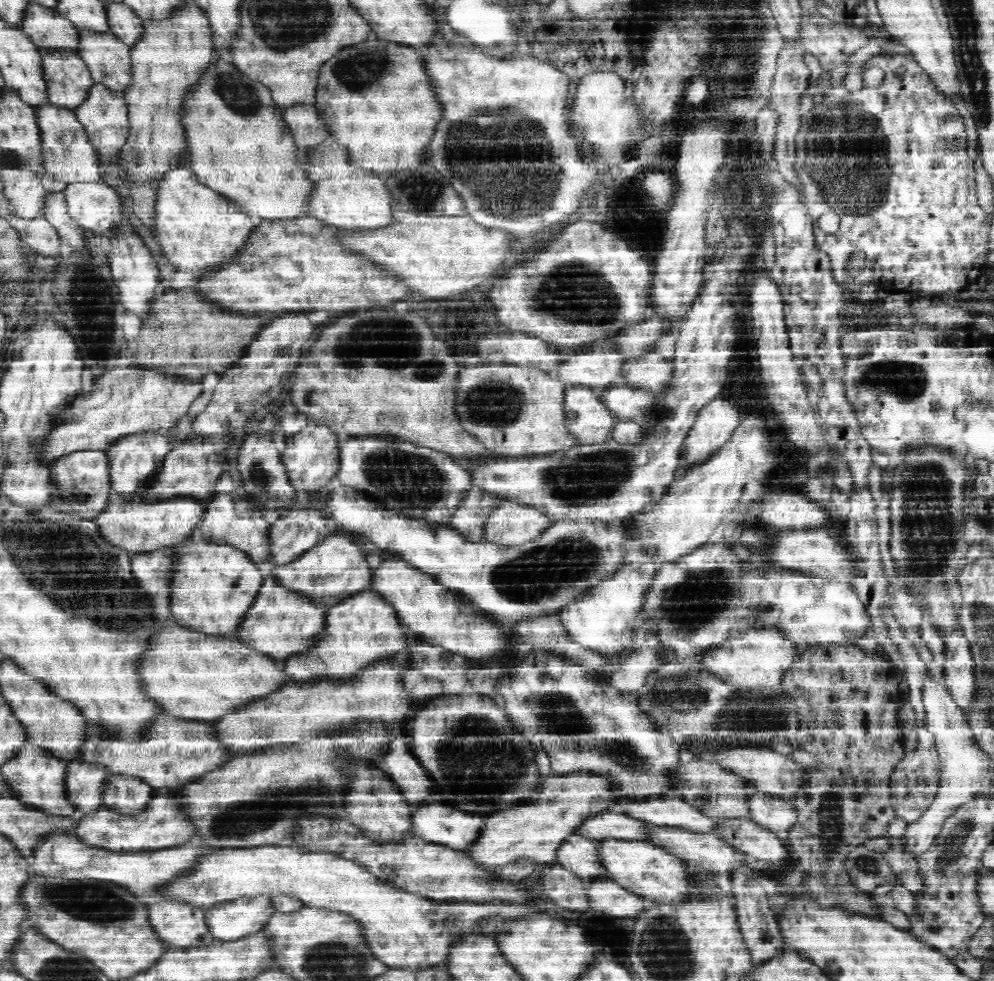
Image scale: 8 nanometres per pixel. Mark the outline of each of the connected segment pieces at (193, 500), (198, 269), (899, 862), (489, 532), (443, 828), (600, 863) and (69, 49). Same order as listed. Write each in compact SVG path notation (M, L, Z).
M114 494L110 499L110 507L95 519L96 523L106 539L132 553L175 545L190 539L192 530L200 527L206 518L208 503L211 501L190 495L176 495L152 502L138 501L124 505Z
M188 163L168 172L158 184L157 241L169 262L178 269L191 272L196 280L215 276L224 270L224 264L238 259L252 232L266 221L251 217L226 195L200 182Z
M894 848L888 850L887 858L890 859L894 871L898 873L901 884L915 895L926 892L926 877L920 871L920 861L908 850L896 852Z
M506 500L486 522L486 540L502 546L518 546L540 536L552 517L532 504Z
M417 816L416 836L462 851L472 849L487 827L484 816Z
M578 832L563 842L556 861L587 881L607 880L608 865L604 863L603 844L604 840Z
M30 4L22 30L44 56L46 54L76 56L83 54L81 31L70 19L56 10Z

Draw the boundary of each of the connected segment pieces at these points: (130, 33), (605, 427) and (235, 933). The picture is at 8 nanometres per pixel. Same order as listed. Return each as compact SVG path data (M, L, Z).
M124 3L108 6L111 34L116 35L131 47L144 38L144 21L132 7Z
M584 385L568 386L566 408L568 427L583 445L601 444L613 438L612 432L621 420L604 400L604 388Z
M259 894L217 902L208 908L206 919L216 939L236 940L265 929L276 912L273 896Z

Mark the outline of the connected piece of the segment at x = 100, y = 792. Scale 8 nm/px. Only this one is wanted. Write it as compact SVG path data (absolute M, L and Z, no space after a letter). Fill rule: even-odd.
M82 760L69 761L67 770L67 790L79 815L94 814L105 808L106 788L112 776L112 769L106 764Z

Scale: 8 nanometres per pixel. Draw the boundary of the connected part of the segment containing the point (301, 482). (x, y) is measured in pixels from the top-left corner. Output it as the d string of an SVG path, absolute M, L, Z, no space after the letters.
M314 420L287 442L286 450L282 453L284 465L299 492L303 495L319 492L340 472L341 446L338 436L329 426Z

